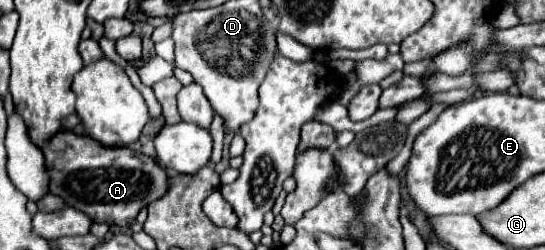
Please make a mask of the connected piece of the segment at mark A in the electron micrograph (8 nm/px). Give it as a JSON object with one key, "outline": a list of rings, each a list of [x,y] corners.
{"outline":[[[72,130],[56,132],[44,146],[40,146],[46,172],[50,176],[48,190],[72,206],[84,212],[94,222],[108,222],[128,226],[136,220],[140,208],[158,200],[166,192],[164,168],[130,148],[104,148],[88,136],[78,136]]]}

